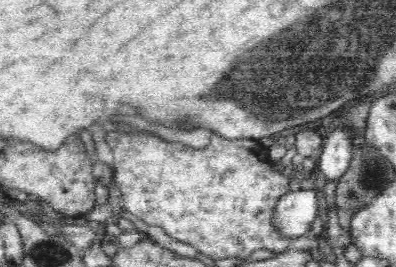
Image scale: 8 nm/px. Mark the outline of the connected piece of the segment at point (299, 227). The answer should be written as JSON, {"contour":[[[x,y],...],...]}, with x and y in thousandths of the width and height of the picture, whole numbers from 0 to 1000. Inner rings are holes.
{"contour":[[[798,708],[727,715],[702,745],[692,779],[689,835],[725,895],[768,884],[806,801]]]}

